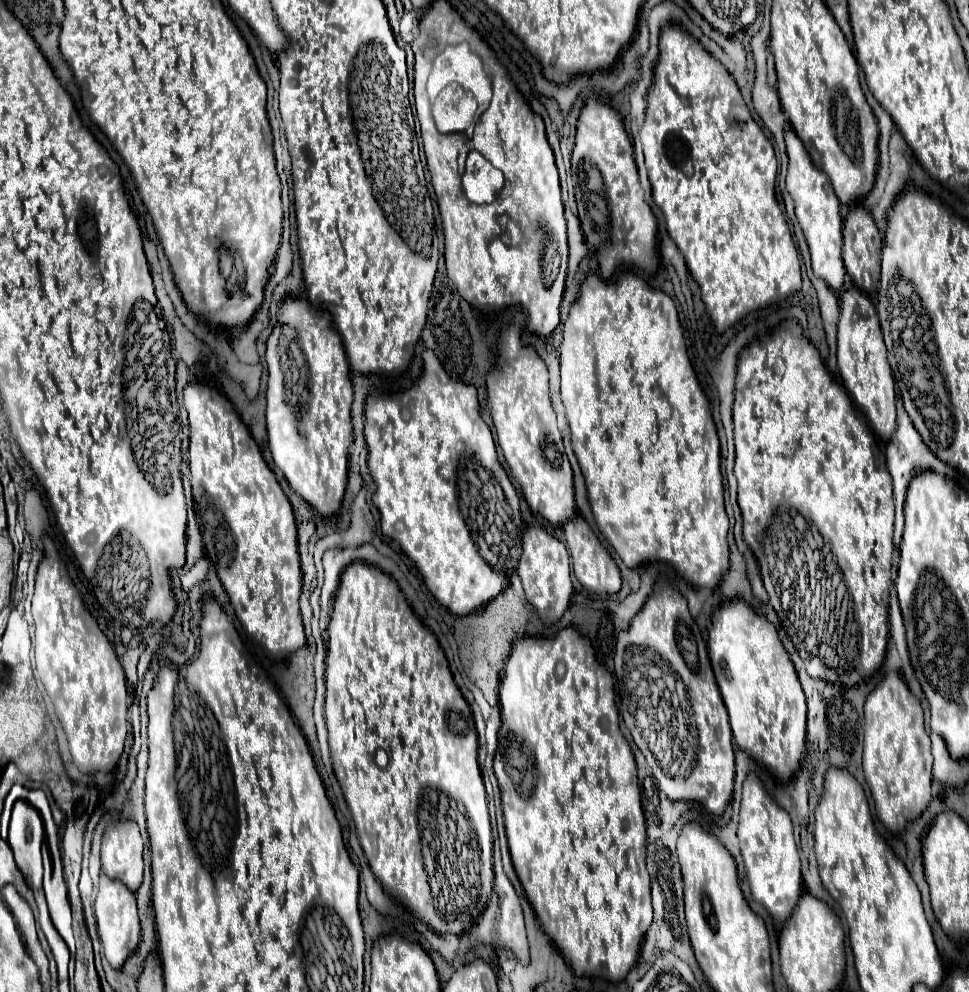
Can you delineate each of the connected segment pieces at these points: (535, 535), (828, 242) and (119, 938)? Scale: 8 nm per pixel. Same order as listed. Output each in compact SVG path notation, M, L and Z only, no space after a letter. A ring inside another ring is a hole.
M532 525L526 529L522 537L522 555L520 555L520 563L516 571L520 575L528 603L532 603L536 613L542 617L540 621L544 625L556 623L568 609L568 603L574 591L572 579L570 579L570 555L566 547L554 535L550 535L544 527Z
M794 131L786 133L786 151L790 159L788 175L786 175L786 189L790 191L796 203L796 217L810 247L812 271L816 277L824 279L826 285L838 295L844 283L844 275L846 275L846 269L842 263L842 217L840 217L838 197L834 195L834 189L830 187L830 181L826 179L824 171L814 167L814 163L810 163L810 157L806 155L802 141L796 139Z
M102 873L100 875L100 891L94 901L94 909L96 909L98 937L102 941L104 955L108 959L108 963L114 969L118 969L124 965L124 961L134 953L134 949L140 943L140 917L138 917L134 893L130 893L130 889L126 889L126 885L122 881L110 879Z

